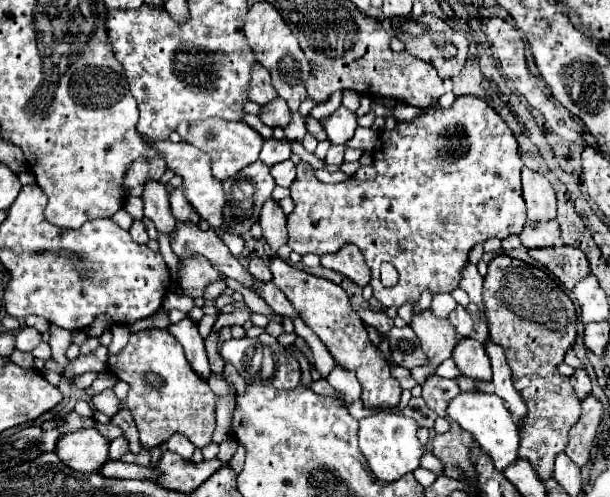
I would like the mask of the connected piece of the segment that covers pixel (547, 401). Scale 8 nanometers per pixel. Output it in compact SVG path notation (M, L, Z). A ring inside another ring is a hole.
M508 255L494 257L484 279L484 313L490 341L504 347L514 387L528 405L528 417L520 429L520 457L532 463L542 481L552 479L554 457L564 451L568 431L580 417L580 401L570 379L556 369L576 337L574 303L558 283L548 271Z

